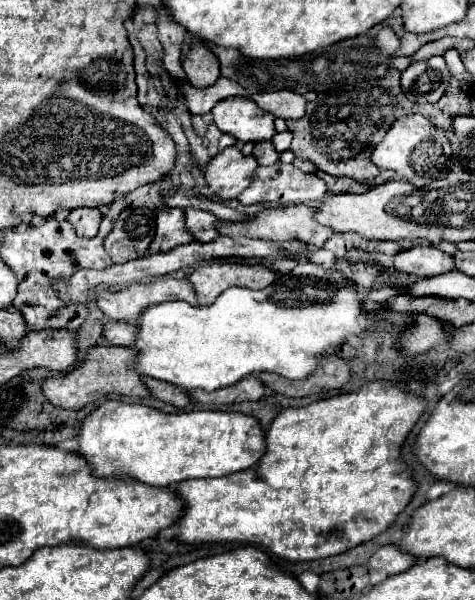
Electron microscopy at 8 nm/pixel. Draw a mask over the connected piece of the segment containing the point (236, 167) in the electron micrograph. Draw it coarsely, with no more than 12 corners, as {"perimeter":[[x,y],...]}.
{"perimeter":[[240,146],[206,166],[210,192],[238,198],[254,180],[258,162]]}

